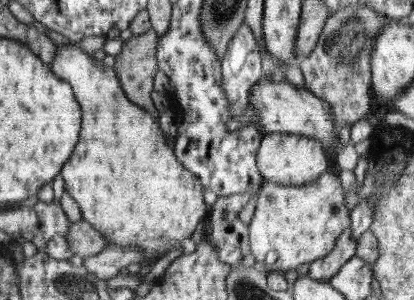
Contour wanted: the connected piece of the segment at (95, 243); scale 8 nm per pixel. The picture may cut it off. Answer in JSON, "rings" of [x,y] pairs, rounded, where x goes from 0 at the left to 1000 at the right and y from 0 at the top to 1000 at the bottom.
{"rings":[[[205,730],[171,737],[162,790],[176,843],[200,860],[239,847],[263,820],[261,800]]]}

